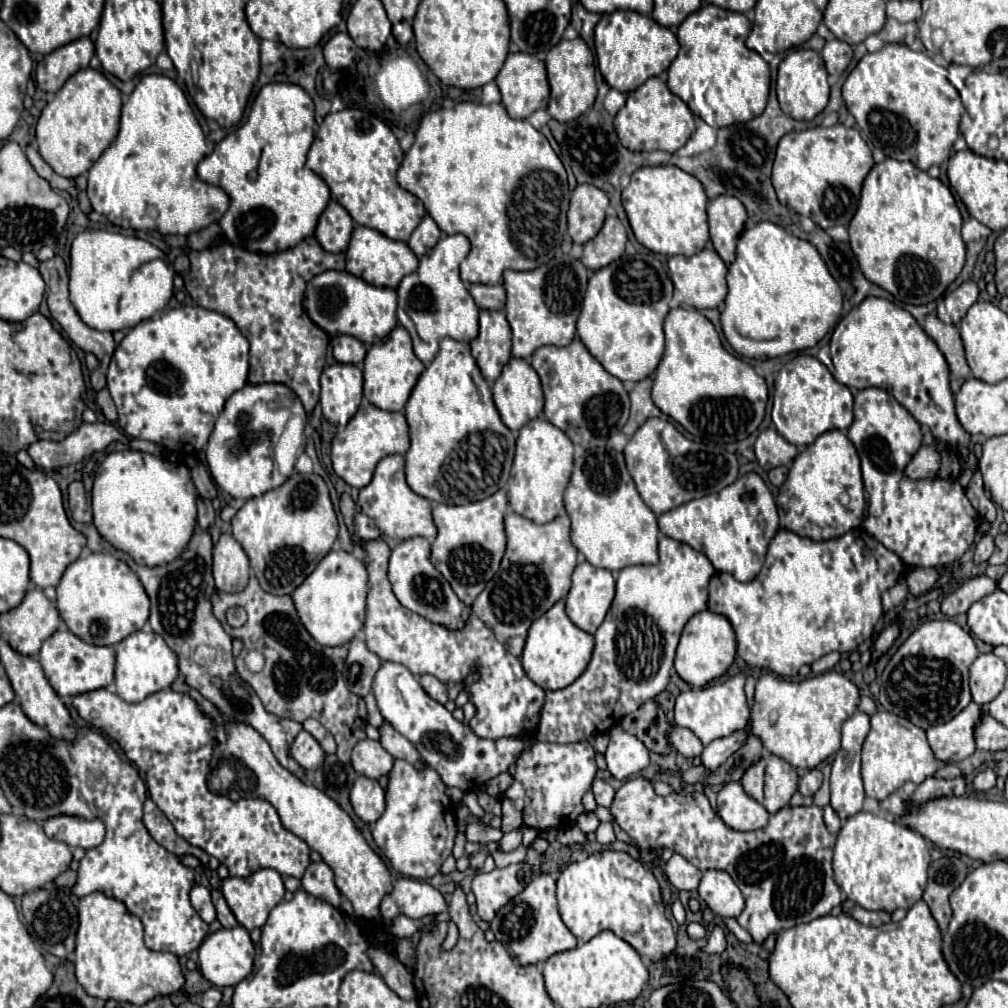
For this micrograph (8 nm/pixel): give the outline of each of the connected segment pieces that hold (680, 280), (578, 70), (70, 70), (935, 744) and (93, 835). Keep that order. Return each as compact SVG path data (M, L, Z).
M706 247L692 257L682 257L682 255L670 257L668 269L670 269L670 279L672 279L674 287L684 295L684 303L688 307L714 309L724 301L724 297L726 297L726 265L712 247Z
M576 37L574 41L562 41L558 43L558 47L552 47L550 55L546 57L546 71L550 83L550 103L546 111L552 119L556 119L558 123L568 123L582 115L588 107L592 107L596 99L594 57L580 37Z
M80 37L72 43L62 45L60 49L46 55L36 67L36 85L42 91L56 93L68 77L76 71L88 67L90 57L94 55L94 43L90 37Z
M974 701L954 719L928 729L928 743L938 761L962 761L976 751L974 727L982 715L982 707Z
M68 815L48 819L44 823L44 831L50 839L62 841L68 847L82 847L86 851L98 847L106 837L102 821L84 821Z

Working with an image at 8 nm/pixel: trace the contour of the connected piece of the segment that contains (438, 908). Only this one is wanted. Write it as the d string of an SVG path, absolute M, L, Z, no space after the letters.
M398 879L394 883L394 891L384 897L380 912L384 921L390 923L396 913L402 913L411 919L420 919L434 913L448 911L444 897L426 881L418 879Z

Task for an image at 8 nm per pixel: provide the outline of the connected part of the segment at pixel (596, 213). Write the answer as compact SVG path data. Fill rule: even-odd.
M578 185L570 197L568 209L568 235L574 243L584 245L602 227L606 217L608 197L598 187Z

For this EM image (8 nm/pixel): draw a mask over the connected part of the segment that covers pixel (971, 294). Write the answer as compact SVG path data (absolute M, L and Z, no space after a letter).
M970 279L964 281L958 289L946 293L937 304L937 316L945 323L958 325L966 315L966 311L976 303L978 299L978 285Z

